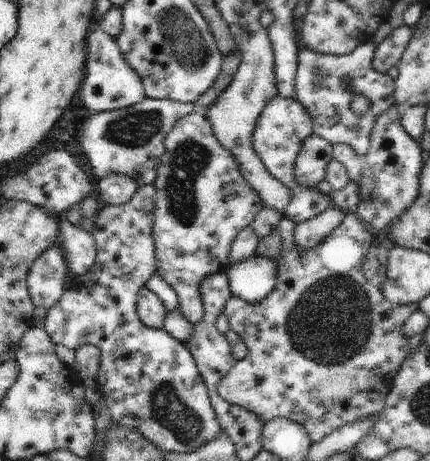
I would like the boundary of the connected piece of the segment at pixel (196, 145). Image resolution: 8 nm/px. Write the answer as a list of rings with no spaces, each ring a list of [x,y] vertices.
[[[192,112],[176,121],[176,125],[164,139],[164,147],[166,153],[160,157],[156,179],[153,181],[156,185],[157,210],[154,211],[156,219],[152,239],[156,247],[156,259],[160,261],[155,274],[176,291],[180,313],[195,326],[202,321],[205,314],[204,299],[200,293],[204,277],[220,273],[224,269],[236,235],[256,219],[264,205],[260,201],[260,195],[238,171],[238,161],[234,155],[220,145],[206,116]]]

